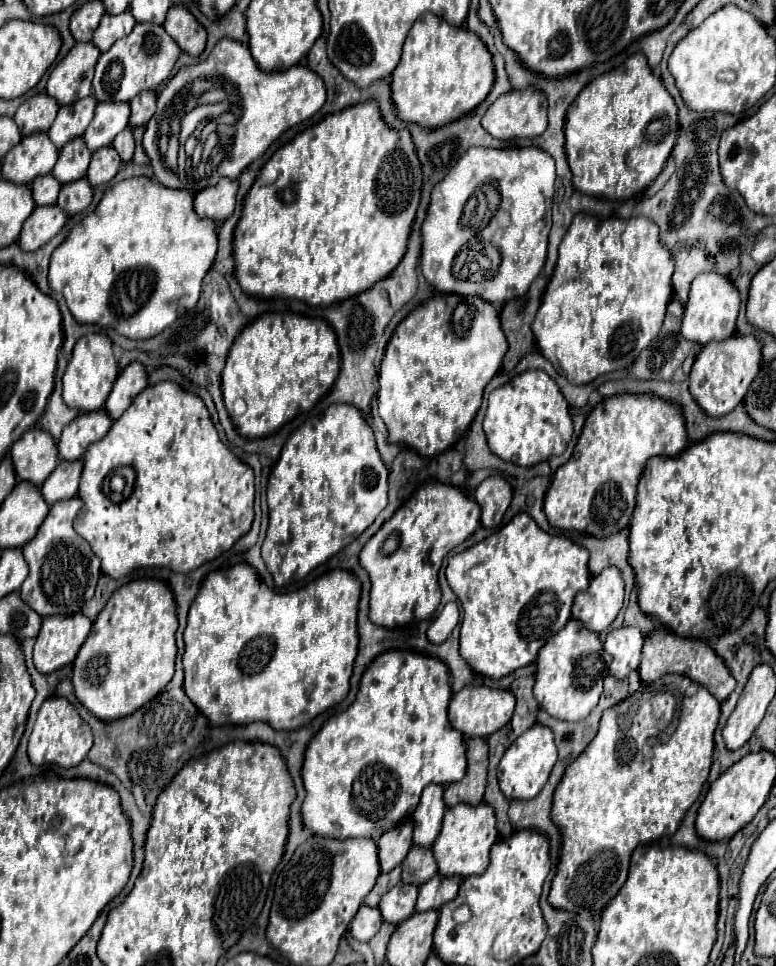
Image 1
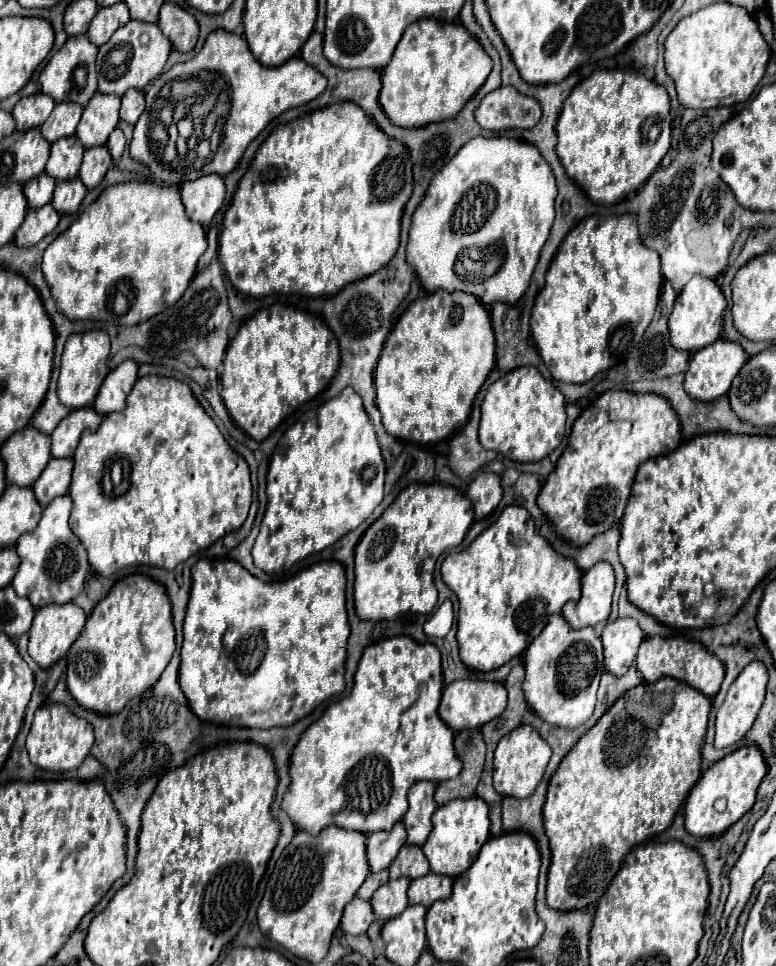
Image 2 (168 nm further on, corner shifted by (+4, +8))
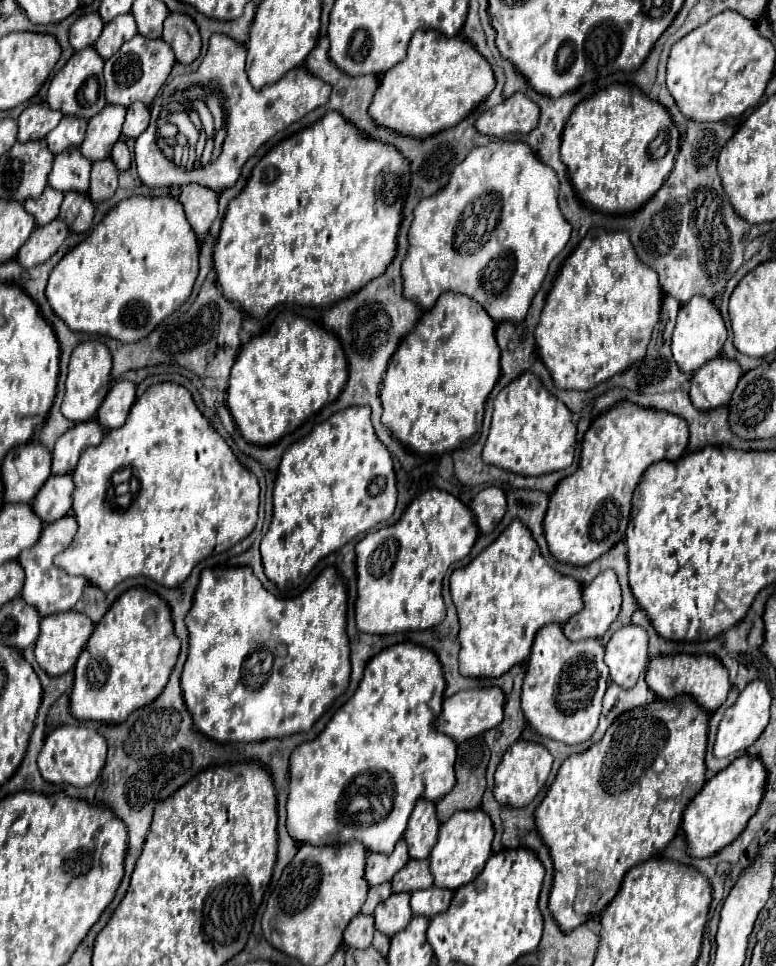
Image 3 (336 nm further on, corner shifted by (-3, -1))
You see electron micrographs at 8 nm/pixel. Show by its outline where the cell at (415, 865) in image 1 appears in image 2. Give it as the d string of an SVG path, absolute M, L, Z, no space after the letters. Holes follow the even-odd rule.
M406 844L400 848L400 852L394 858L394 862L390 864L388 872L390 872L390 880L400 878L400 876L414 880L414 878L426 876L430 872L430 866L428 866L428 860L426 860L420 846L408 846Z

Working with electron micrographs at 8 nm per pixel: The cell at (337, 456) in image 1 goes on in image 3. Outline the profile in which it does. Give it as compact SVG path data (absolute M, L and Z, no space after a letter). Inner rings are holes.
M371 409L337 411L283 453L273 491L273 521L261 541L267 579L279 589L297 587L321 557L389 519L395 501L393 461L375 435Z

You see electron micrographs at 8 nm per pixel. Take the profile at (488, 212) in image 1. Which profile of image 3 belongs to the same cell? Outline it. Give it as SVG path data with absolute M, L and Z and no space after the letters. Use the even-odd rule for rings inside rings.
M513 141L513 143L489 143L485 147L475 147L467 159L463 163L459 163L459 167L455 167L455 171L451 173L451 179L447 183L447 187L443 187L443 191L423 199L417 207L415 207L415 219L411 223L411 231L409 231L409 255L403 261L403 295L407 299L417 301L423 309L431 309L439 295L445 291L453 291L453 293L463 293L471 299L475 299L489 315L493 321L501 323L501 321L513 321L513 323L521 323L527 315L527 309L531 305L533 295L539 291L543 277L547 273L549 263L563 251L563 247L567 245L571 235L571 225L565 221L565 217L561 215L559 209L559 179L555 175L555 171L551 171L551 167L547 167L545 163L539 163L539 157L531 151L531 147L527 147L527 143L521 141Z

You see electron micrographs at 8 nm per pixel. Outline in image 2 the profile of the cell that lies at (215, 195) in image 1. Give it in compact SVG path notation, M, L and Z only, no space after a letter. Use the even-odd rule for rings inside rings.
M208 174L192 182L184 182L180 186L180 194L188 218L206 226L222 206L226 194L224 178L218 174Z

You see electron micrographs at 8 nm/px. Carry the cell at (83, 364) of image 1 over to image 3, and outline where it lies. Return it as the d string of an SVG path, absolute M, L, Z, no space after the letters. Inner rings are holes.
M85 341L79 343L71 355L69 361L69 375L67 375L67 391L65 391L65 399L61 405L61 411L67 419L79 423L79 421L87 421L93 419L101 401L105 399L109 385L111 385L111 351L97 341Z

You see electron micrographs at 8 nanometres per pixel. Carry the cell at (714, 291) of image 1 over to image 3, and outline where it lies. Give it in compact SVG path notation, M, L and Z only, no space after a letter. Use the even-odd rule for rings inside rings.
M695 295L695 299L691 299L679 309L677 323L673 329L673 341L671 341L673 359L681 371L693 373L713 357L721 355L725 339L727 339L727 329L719 309L709 299L703 299L703 295Z

